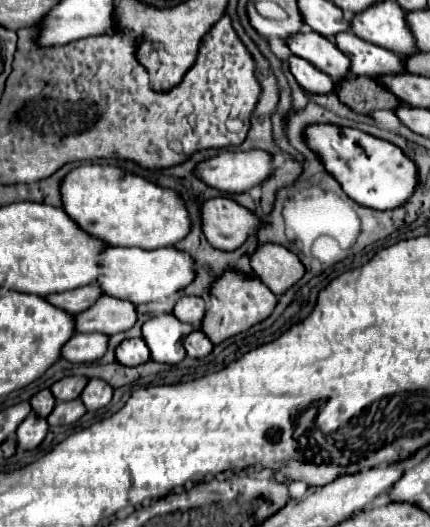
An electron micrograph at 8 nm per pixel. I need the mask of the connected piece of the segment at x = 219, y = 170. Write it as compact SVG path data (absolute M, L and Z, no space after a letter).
M261 150L249 152L219 152L193 170L195 178L205 182L211 188L217 188L227 194L247 192L253 186L263 184L271 176L271 156Z

